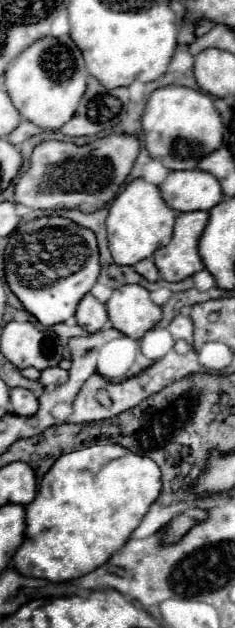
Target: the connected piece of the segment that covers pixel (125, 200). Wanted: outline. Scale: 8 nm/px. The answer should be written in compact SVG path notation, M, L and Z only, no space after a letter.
M137 178L125 186L125 190L111 202L107 216L107 238L109 250L119 266L133 266L139 260L153 256L157 248L163 248L171 242L175 212L163 202L159 188L155 184Z

